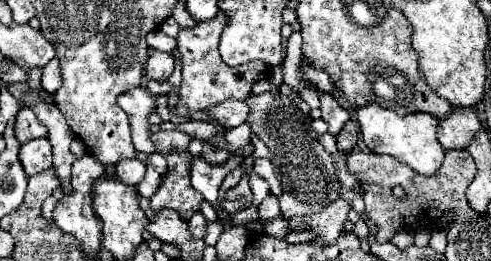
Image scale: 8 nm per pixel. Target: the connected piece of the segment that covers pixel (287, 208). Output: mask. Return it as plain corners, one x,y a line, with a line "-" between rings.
251,93
245,103
249,105
247,123
251,125
251,133
267,143
273,153
271,163
283,187
283,193
279,195
281,215
287,219
297,215
311,217
313,213
323,211
329,203
337,201
341,197
341,183
337,179
335,159
323,149
319,135
311,129
311,115
305,115
289,97
281,93

